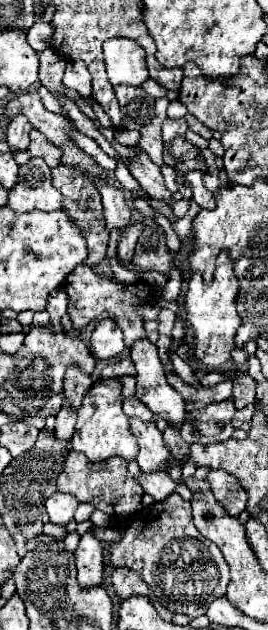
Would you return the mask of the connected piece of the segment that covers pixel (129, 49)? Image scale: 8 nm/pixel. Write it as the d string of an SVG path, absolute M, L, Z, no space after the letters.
M114 38L104 42L104 62L112 86L140 86L148 80L146 52L130 38Z

